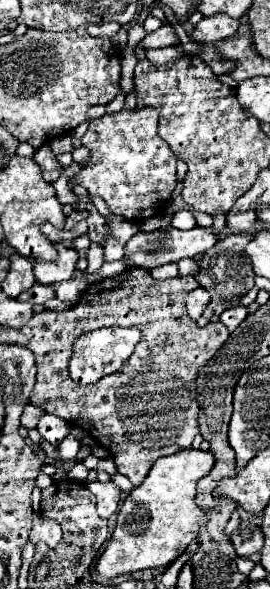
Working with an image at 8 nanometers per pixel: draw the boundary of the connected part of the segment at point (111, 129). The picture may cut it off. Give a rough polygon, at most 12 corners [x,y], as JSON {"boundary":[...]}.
{"boundary":[[154,107],[90,119],[72,177],[110,213],[154,217],[176,157]]}

